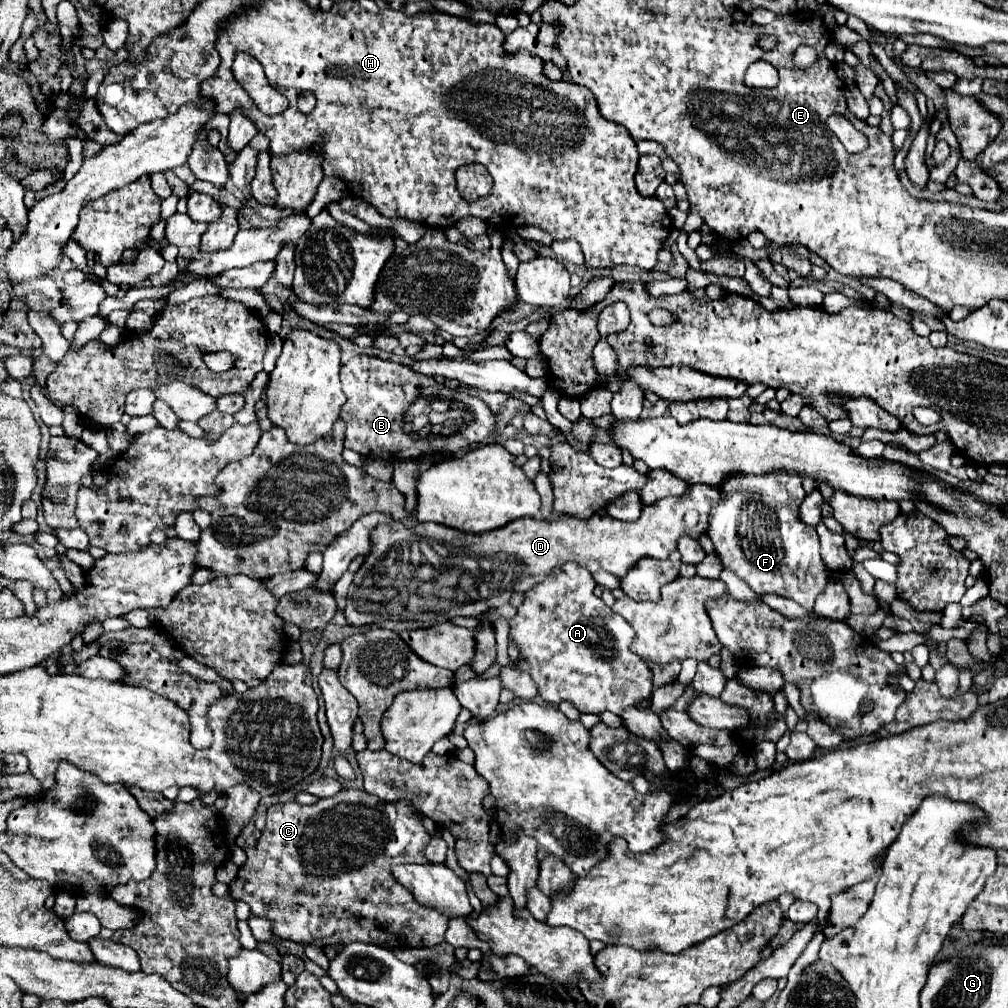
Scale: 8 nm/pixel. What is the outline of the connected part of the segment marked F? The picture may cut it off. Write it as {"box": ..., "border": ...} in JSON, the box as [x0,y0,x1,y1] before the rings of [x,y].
{"box":[708,472,828,610],"border":[[[770,472],[770,474],[730,474],[718,486],[722,500],[710,510],[708,516],[708,536],[714,542],[716,554],[722,560],[722,566],[734,570],[756,594],[780,594],[792,598],[802,608],[812,610],[818,592],[826,586],[828,572],[820,558],[820,540],[812,526],[804,526],[798,520],[798,506],[806,496],[802,488],[802,476],[788,472]]]}

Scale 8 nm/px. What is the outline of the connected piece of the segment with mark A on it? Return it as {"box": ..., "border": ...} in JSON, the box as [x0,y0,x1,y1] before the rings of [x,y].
{"box":[510,562,652,714],"border":[[[566,562],[554,568],[542,582],[526,592],[524,604],[510,620],[510,638],[520,648],[516,666],[532,676],[544,702],[558,706],[562,700],[568,700],[582,714],[598,714],[604,710],[620,714],[624,708],[636,706],[638,702],[650,698],[652,672],[638,654],[630,652],[630,642],[634,640],[632,626],[622,616],[614,614],[600,598],[596,598],[594,588],[596,582],[592,574],[580,564]]]}

